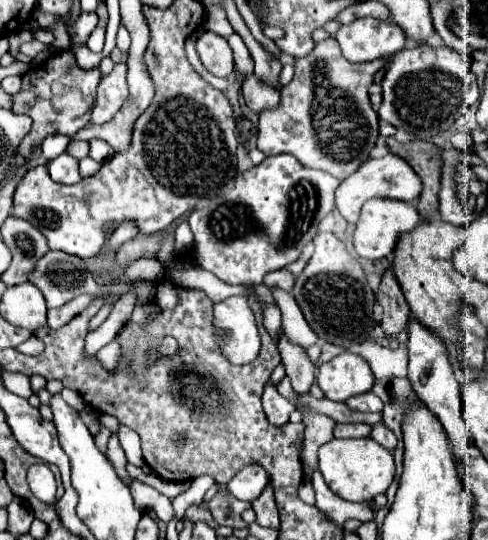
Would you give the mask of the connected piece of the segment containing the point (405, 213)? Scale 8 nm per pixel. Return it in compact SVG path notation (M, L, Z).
M372 199L372 201L366 201L362 211L360 211L358 225L354 229L354 249L364 259L388 257L394 251L398 237L402 233L406 233L406 231L412 231L418 221L420 221L420 215L418 215L416 207L410 205L410 203L396 201L396 199Z

